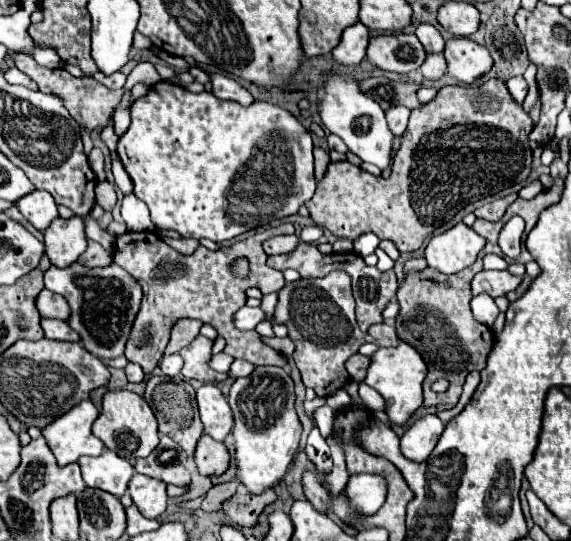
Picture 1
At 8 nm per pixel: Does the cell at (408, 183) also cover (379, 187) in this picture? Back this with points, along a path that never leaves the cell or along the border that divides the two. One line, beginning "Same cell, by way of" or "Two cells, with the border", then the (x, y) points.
Same cell, by way of (393, 181)

